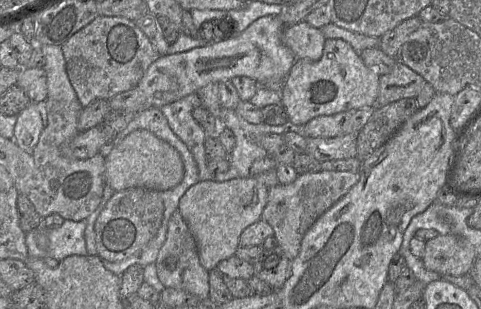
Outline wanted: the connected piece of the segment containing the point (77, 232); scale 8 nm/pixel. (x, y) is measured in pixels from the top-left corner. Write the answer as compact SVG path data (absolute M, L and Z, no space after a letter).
M86 219L81 221L65 220L63 224L57 229L45 229L45 233L49 239L48 249L44 251L38 247L36 235L38 229L33 229L26 234L26 245L28 248L29 257L44 259L45 263L55 268L60 261L71 255L87 256L86 243L84 238L84 231L87 226Z

